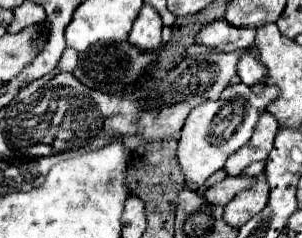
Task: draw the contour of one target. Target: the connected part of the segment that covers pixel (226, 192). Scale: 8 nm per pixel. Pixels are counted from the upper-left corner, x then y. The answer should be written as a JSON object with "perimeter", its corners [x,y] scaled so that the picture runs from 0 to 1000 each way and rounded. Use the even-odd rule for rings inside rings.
{"perimeter":[[[752,739],[738,765],[679,798],[672,832],[685,832],[692,849],[712,849],[725,866],[745,866],[791,798],[825,798],[844,782],[844,765],[851,765],[844,739]]]}

